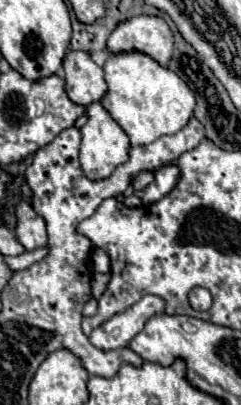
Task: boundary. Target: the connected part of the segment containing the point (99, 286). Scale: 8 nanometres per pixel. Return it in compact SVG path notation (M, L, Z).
M94 275L94 279L92 279L92 297L94 299L100 299L108 281L110 281L110 275Z

